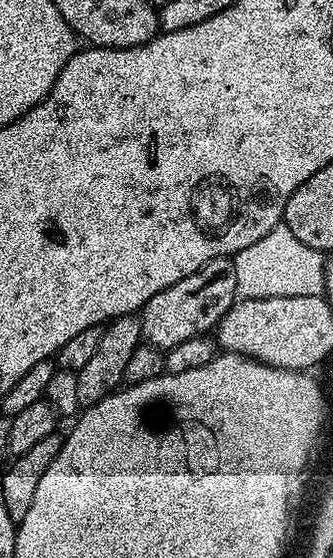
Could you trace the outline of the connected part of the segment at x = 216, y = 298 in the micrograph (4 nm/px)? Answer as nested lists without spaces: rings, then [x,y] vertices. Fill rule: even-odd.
[[[228,256],[216,258],[200,266],[196,274],[188,274],[188,278],[180,278],[180,282],[160,290],[160,294],[153,296],[141,308],[142,339],[155,348],[165,350],[180,346],[180,342],[188,342],[188,338],[207,335],[211,330],[217,329],[226,311],[238,299],[233,259]]]

